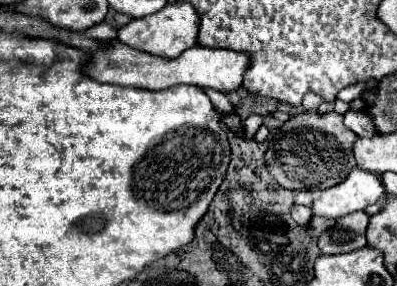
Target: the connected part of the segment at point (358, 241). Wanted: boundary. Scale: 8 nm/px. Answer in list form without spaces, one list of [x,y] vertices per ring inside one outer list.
[[[363,210],[335,220],[335,226],[319,236],[321,254],[341,254],[363,248],[365,246],[363,234],[367,230],[367,222],[369,214]]]

